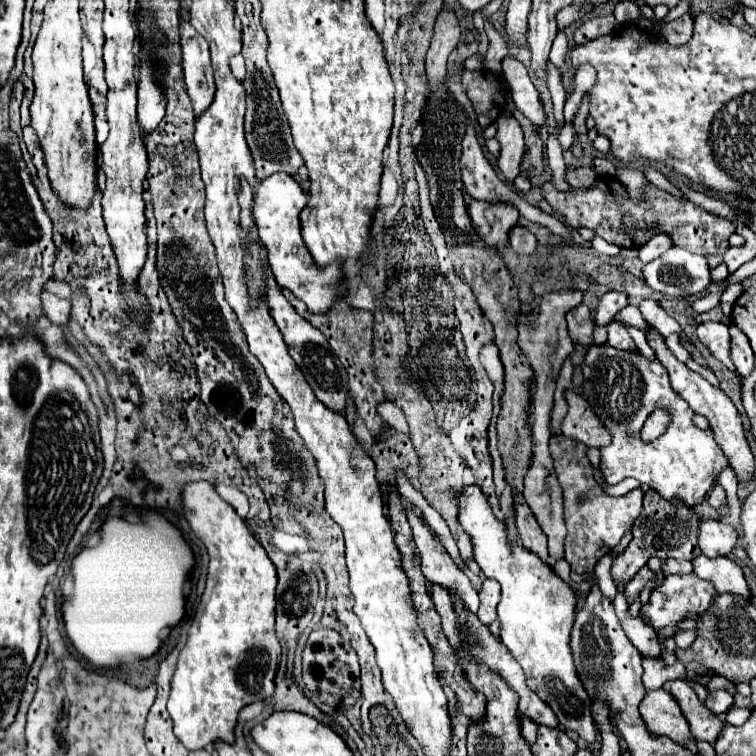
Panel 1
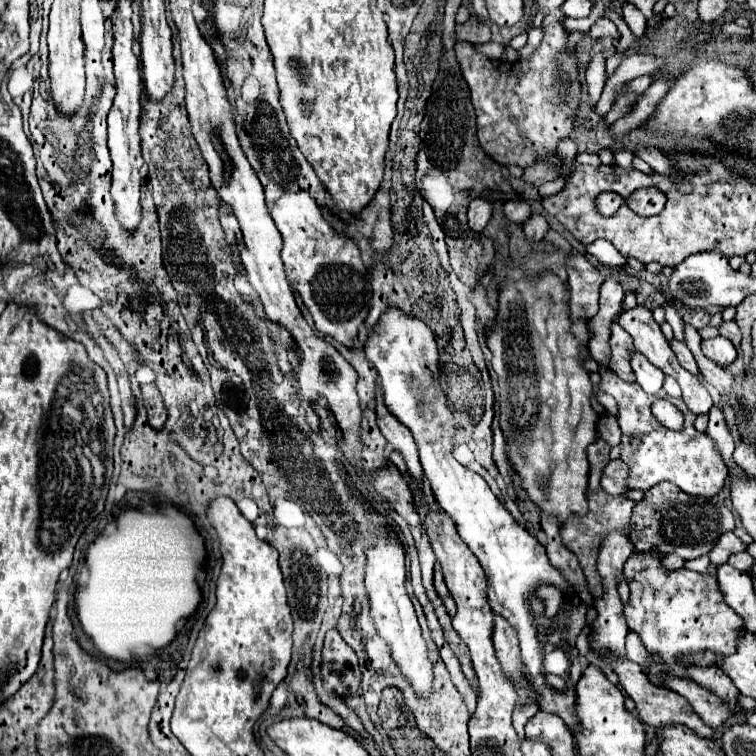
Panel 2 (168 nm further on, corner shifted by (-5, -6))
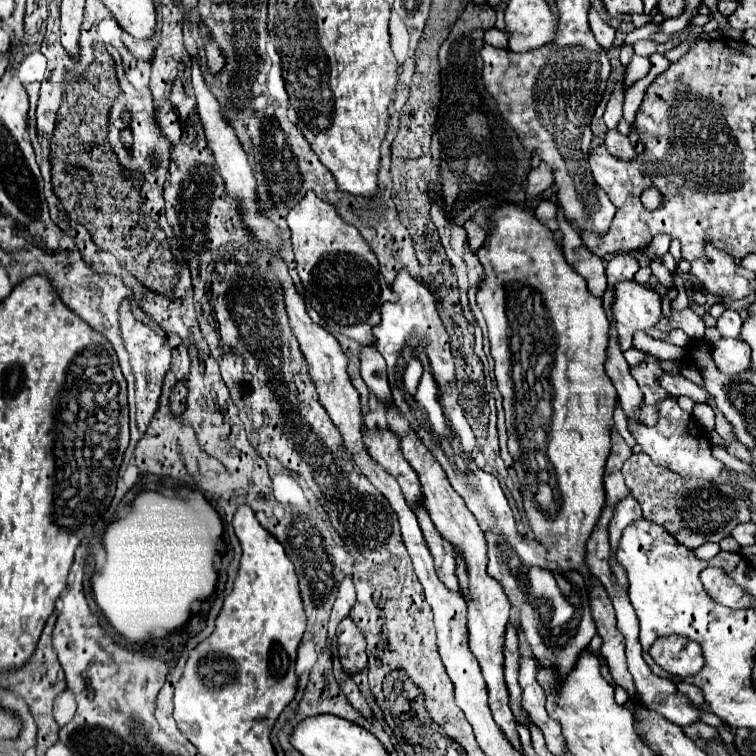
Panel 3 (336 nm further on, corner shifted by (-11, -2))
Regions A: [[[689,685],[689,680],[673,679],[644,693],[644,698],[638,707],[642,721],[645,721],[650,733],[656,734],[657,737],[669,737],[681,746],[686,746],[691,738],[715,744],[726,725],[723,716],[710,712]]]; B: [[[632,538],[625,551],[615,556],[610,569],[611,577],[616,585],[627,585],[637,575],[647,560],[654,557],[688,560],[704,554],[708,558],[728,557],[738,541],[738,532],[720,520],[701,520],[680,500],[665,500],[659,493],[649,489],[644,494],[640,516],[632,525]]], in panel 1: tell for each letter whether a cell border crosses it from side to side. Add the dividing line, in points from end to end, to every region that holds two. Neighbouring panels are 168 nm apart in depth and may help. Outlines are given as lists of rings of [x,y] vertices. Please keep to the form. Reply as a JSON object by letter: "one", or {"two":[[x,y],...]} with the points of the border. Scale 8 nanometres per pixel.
{"A":{"two":[[661,687],[677,703],[688,723],[692,737]]},"B":{"two":[[701,520],[697,525],[696,535],[696,542],[701,552]]}}

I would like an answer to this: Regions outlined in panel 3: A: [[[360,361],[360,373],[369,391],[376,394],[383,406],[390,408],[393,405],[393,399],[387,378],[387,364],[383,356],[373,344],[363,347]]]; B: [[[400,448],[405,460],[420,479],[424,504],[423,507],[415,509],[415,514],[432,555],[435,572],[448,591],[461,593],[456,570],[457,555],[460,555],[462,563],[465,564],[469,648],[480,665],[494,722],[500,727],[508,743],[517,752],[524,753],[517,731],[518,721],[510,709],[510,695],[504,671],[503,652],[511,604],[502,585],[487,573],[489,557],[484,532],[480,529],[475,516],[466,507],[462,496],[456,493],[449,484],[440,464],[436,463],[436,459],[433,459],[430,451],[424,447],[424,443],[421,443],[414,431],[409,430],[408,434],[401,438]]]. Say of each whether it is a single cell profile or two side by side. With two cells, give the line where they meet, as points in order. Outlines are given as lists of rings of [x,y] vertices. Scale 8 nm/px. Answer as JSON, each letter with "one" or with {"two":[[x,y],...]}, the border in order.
{"A":"one","B":{"two":[[423,506],[435,529],[457,554]]}}

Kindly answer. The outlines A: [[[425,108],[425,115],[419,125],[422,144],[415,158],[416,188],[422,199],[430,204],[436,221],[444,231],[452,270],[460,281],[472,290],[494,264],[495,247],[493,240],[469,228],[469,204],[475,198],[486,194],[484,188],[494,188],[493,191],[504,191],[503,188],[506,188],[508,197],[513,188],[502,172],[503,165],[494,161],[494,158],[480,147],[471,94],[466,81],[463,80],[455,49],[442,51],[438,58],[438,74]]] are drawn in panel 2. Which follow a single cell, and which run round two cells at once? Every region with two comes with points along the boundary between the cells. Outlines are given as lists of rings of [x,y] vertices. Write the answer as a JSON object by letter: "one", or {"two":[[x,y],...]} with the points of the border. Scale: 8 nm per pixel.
{"A":"one"}

